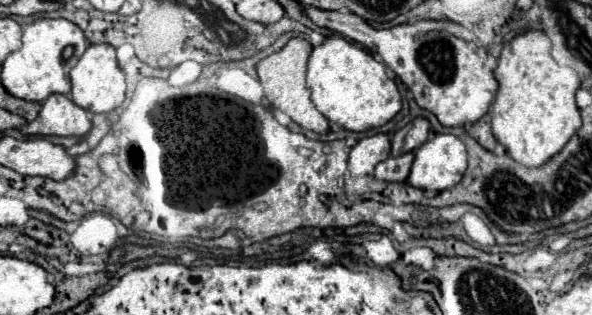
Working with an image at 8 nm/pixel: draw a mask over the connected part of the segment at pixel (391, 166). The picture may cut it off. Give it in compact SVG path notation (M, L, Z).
M412 152L398 158L388 158L376 166L372 178L382 180L382 182L404 182L408 178L412 160L414 160Z

